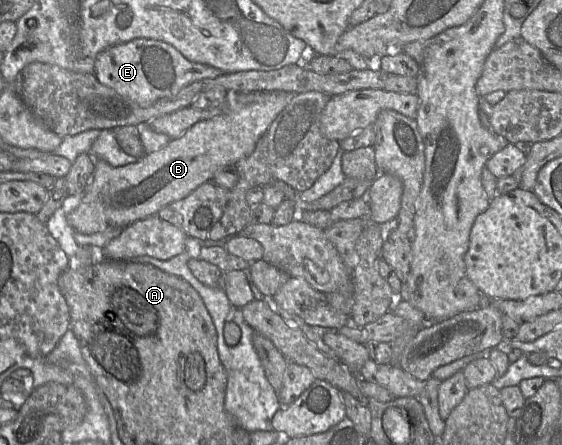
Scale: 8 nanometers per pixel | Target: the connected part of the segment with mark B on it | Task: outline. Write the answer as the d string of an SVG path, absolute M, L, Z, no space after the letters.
M285 91L232 93L220 114L197 122L180 137L171 139L164 148L145 154L136 163L112 167L106 161L96 159L95 170L80 204L67 216L69 225L75 232L90 235L111 227L125 228L138 220L156 215L166 205L185 198L201 184L212 181L220 169L234 167L236 162L252 154L257 142L295 95Z

